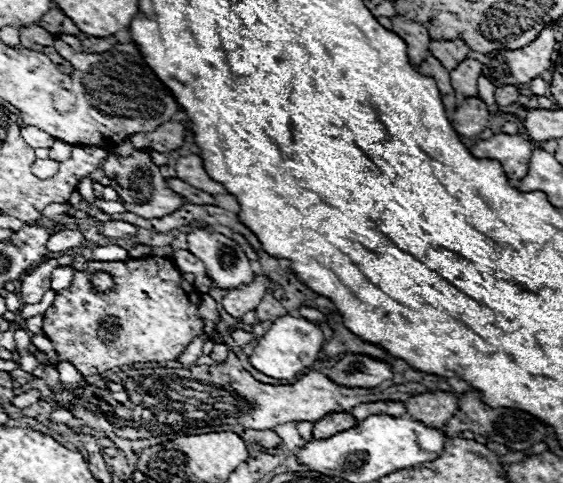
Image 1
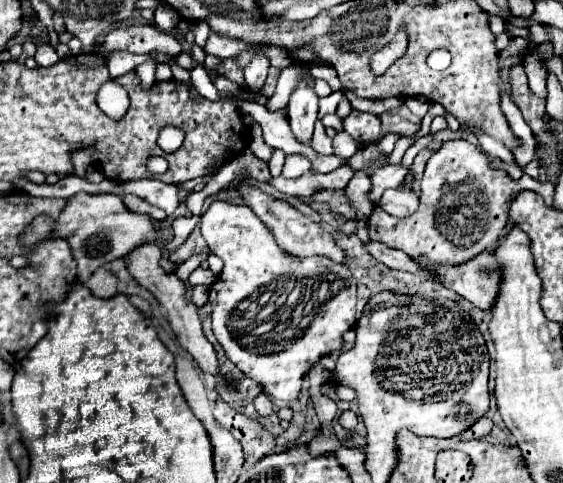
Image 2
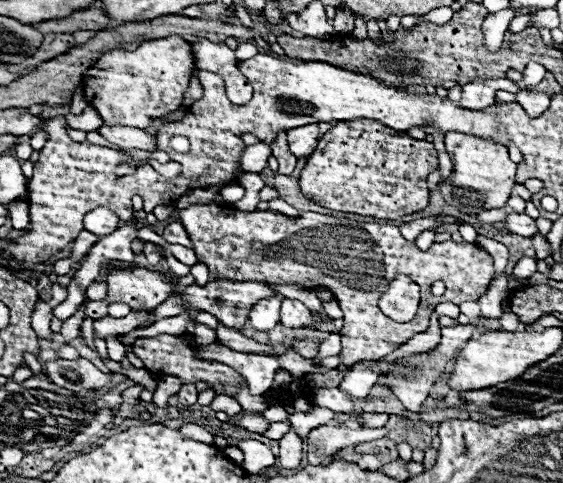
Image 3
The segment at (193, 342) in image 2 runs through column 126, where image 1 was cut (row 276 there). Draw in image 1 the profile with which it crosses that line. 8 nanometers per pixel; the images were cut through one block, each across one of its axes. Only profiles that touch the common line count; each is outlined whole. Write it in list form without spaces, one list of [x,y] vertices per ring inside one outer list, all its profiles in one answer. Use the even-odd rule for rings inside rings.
[[[256,276],[250,284],[228,290],[226,296],[222,298],[224,310],[236,320],[242,318],[248,310],[254,310],[262,302],[262,298],[268,290],[268,284],[270,284],[270,280],[266,276]]]

